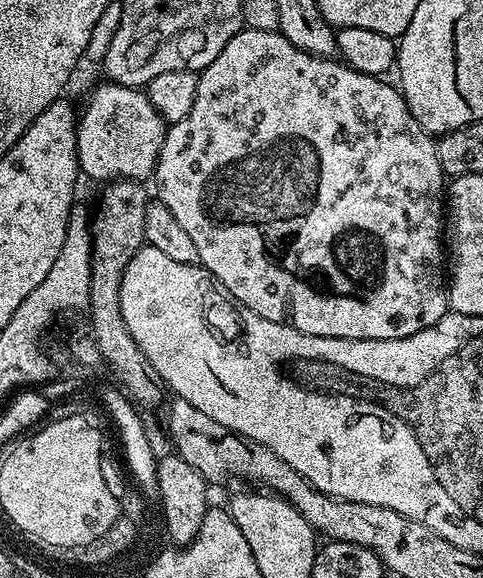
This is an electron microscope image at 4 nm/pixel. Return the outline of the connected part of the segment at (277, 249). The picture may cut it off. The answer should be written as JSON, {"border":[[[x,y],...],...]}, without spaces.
{"border":[[[243,27],[227,42],[224,50],[220,50],[220,54],[216,54],[214,61],[198,73],[196,102],[192,102],[192,110],[188,110],[188,118],[167,127],[164,146],[160,150],[160,158],[156,162],[152,177],[152,185],[154,184],[155,190],[158,191],[155,192],[157,199],[162,200],[164,206],[168,206],[168,210],[172,210],[176,222],[180,222],[180,227],[188,233],[188,238],[192,238],[192,243],[196,245],[198,263],[209,270],[229,290],[232,298],[236,298],[244,306],[248,306],[248,310],[256,310],[256,314],[260,314],[260,318],[268,318],[272,322],[280,322],[281,324],[288,323],[304,334],[316,334],[324,338],[391,340],[392,338],[408,338],[408,334],[416,334],[420,330],[440,322],[440,318],[446,316],[448,280],[444,275],[444,173],[440,166],[440,158],[436,158],[436,140],[431,133],[422,129],[420,122],[416,122],[416,118],[408,110],[401,91],[393,83],[390,85],[385,84],[386,82],[385,79],[377,76],[360,74],[355,68],[346,67],[345,63],[331,62],[329,59],[308,54],[304,50],[292,46],[292,42],[288,42],[288,38],[284,38],[279,31],[264,32]]]}

